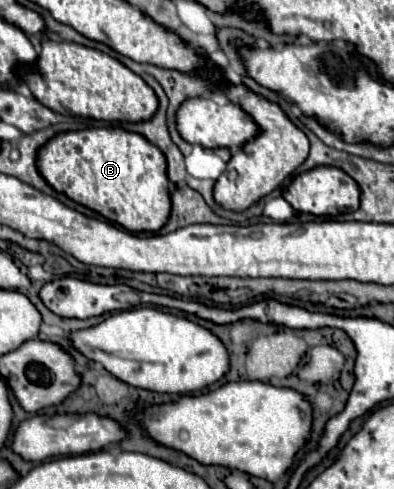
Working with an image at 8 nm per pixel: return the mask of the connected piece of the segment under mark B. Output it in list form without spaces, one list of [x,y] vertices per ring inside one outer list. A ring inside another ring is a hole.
[[[88,128],[56,134],[38,150],[36,166],[56,192],[64,192],[128,232],[158,232],[170,216],[166,158],[136,132]]]

